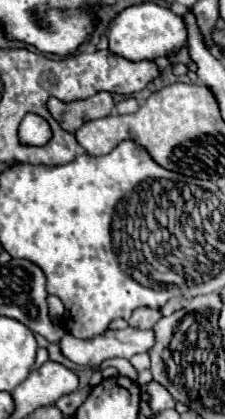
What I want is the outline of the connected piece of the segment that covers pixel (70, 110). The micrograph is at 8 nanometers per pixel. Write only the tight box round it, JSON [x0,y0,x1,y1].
[48,92,114,134]

